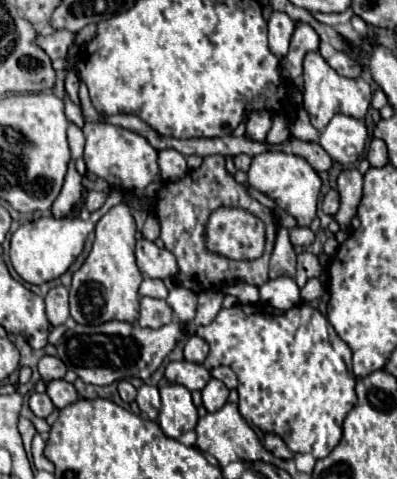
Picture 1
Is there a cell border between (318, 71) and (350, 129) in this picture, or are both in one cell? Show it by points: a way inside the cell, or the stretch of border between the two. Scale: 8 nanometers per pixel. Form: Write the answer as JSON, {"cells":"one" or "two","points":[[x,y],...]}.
{"cells":"two","points":[[320,131],[326,128],[328,122],[336,114],[342,113],[346,116],[354,117],[356,118],[356,120],[364,120]]}

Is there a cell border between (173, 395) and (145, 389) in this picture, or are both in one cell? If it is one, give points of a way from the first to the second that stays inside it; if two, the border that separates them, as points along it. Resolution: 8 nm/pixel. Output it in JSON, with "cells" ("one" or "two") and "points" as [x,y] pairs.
{"cells":"two","points":[[157,421],[160,413],[160,408],[162,407],[159,386]]}

